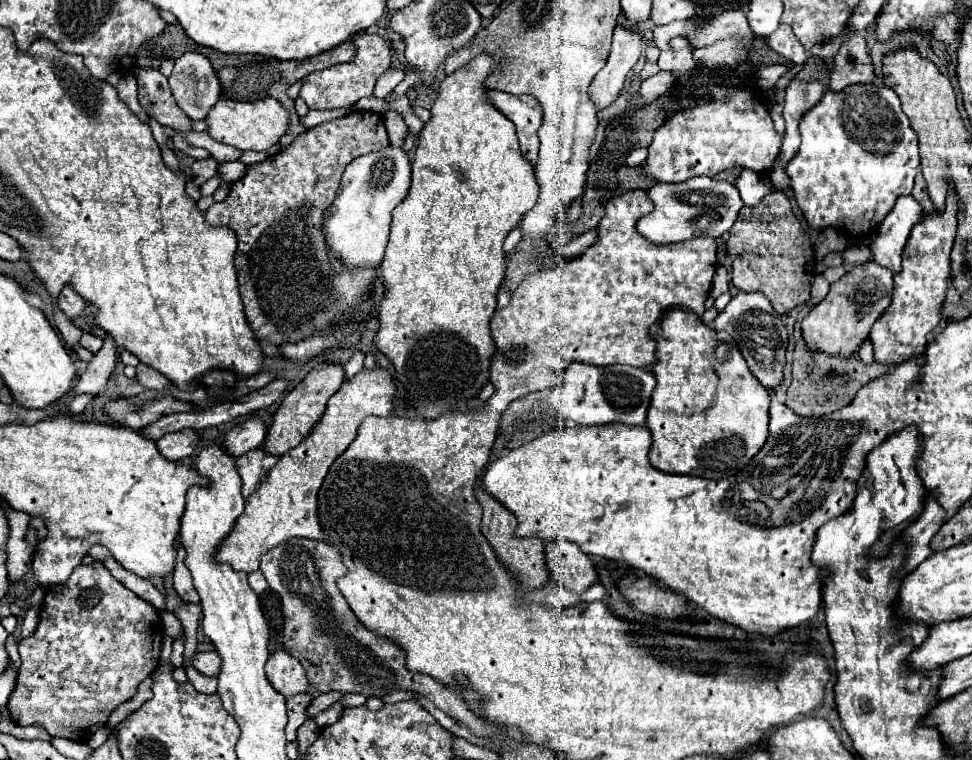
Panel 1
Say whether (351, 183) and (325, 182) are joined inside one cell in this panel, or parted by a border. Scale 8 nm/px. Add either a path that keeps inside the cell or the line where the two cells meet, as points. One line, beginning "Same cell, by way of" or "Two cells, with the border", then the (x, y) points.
Two cells, with the border (326, 237), (325, 232), (322, 232), (324, 214), (333, 205), (343, 173), (349, 166), (349, 163), (361, 155), (384, 149), (387, 145), (390, 145)

